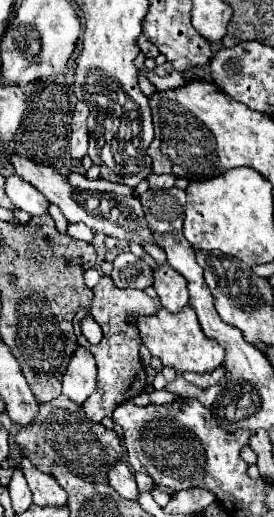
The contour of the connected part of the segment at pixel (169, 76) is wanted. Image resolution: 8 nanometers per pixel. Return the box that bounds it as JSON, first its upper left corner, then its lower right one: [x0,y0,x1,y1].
[146,62,186,90]

